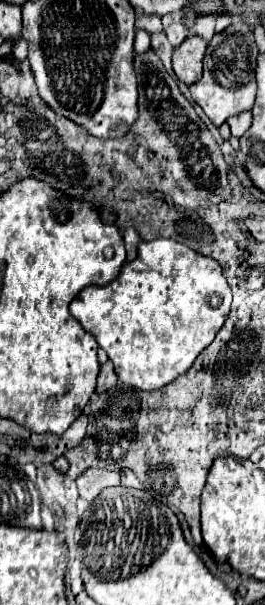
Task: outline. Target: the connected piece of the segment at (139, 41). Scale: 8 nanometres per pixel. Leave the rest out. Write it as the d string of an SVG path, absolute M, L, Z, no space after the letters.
M137 30L134 39L134 50L138 53L144 53L150 49L150 35L144 30Z

